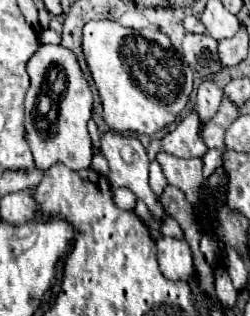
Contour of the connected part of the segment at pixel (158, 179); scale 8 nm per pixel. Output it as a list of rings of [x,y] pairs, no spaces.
[[[153,161],[153,163],[149,165],[149,185],[151,185],[153,193],[157,195],[157,199],[161,199],[161,193],[163,193],[163,189],[167,187],[167,179],[165,179],[161,167],[157,165],[157,161]]]

